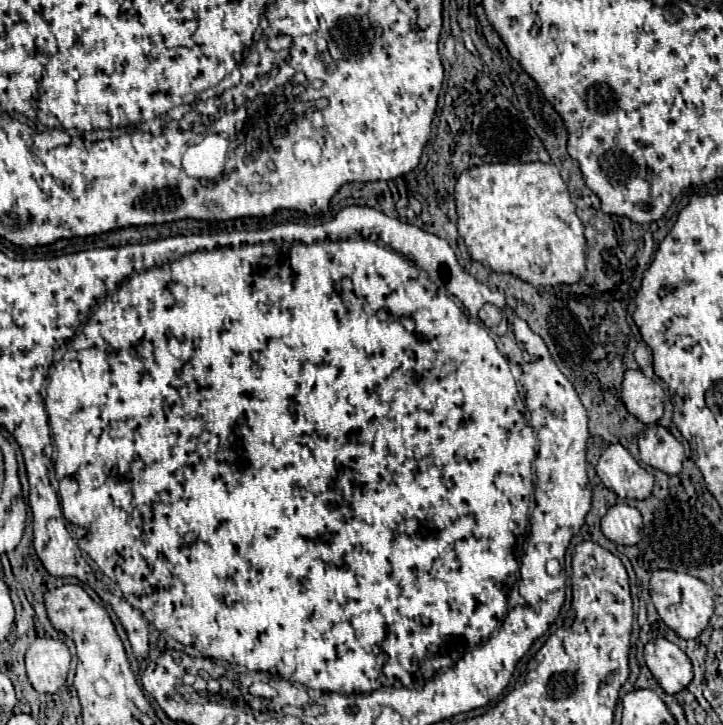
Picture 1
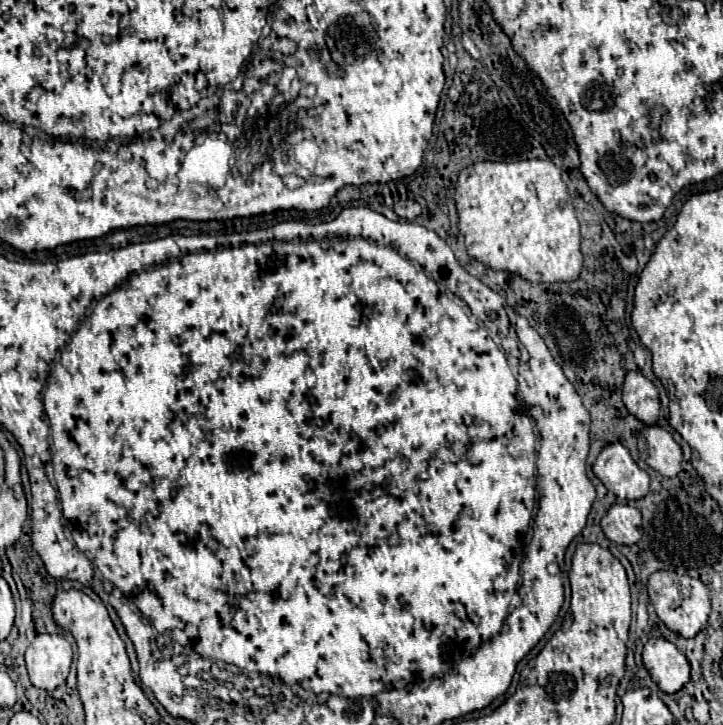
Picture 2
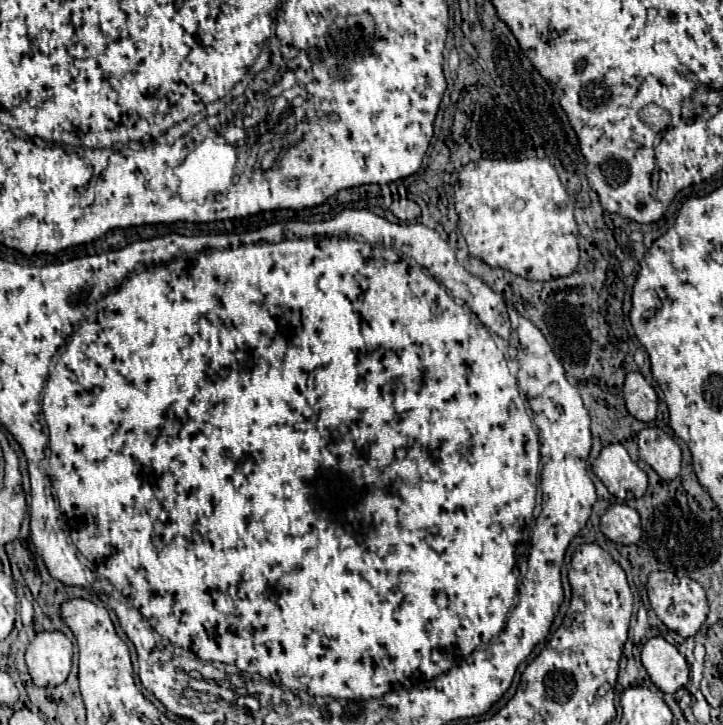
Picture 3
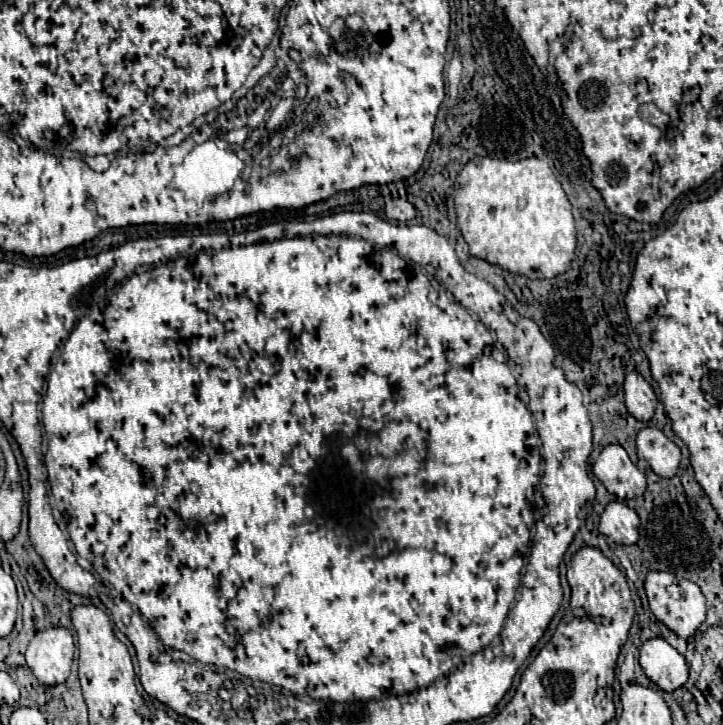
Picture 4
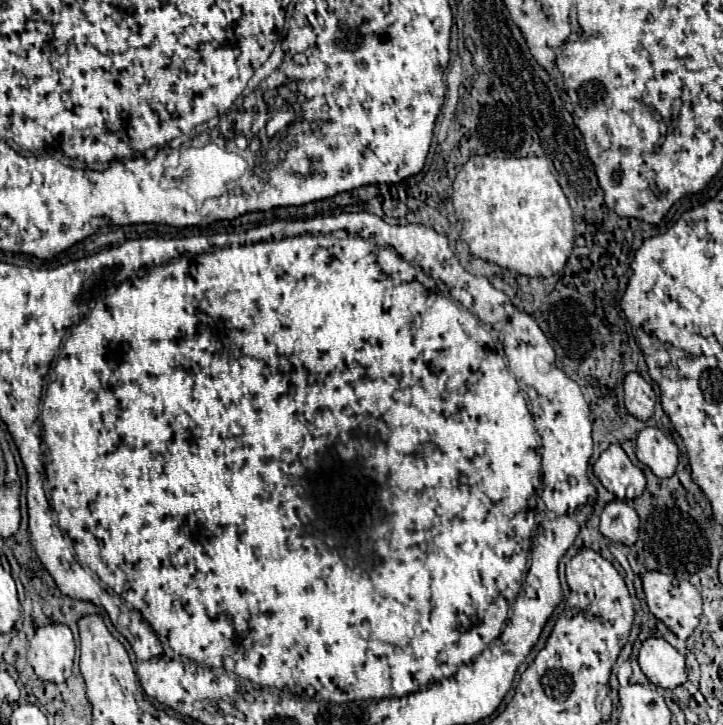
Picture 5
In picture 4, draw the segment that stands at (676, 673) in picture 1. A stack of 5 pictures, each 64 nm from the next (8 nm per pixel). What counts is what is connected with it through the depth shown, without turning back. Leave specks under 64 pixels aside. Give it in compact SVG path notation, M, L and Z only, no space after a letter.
M652 638L640 648L640 666L646 676L664 692L672 692L686 684L688 666L682 654L664 638Z

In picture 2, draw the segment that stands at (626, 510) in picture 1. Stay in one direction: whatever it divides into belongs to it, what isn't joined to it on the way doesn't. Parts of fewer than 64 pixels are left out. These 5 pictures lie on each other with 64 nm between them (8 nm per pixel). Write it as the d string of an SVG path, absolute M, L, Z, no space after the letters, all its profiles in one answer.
M614 504L602 518L602 532L616 544L636 544L642 538L642 516L628 504Z

